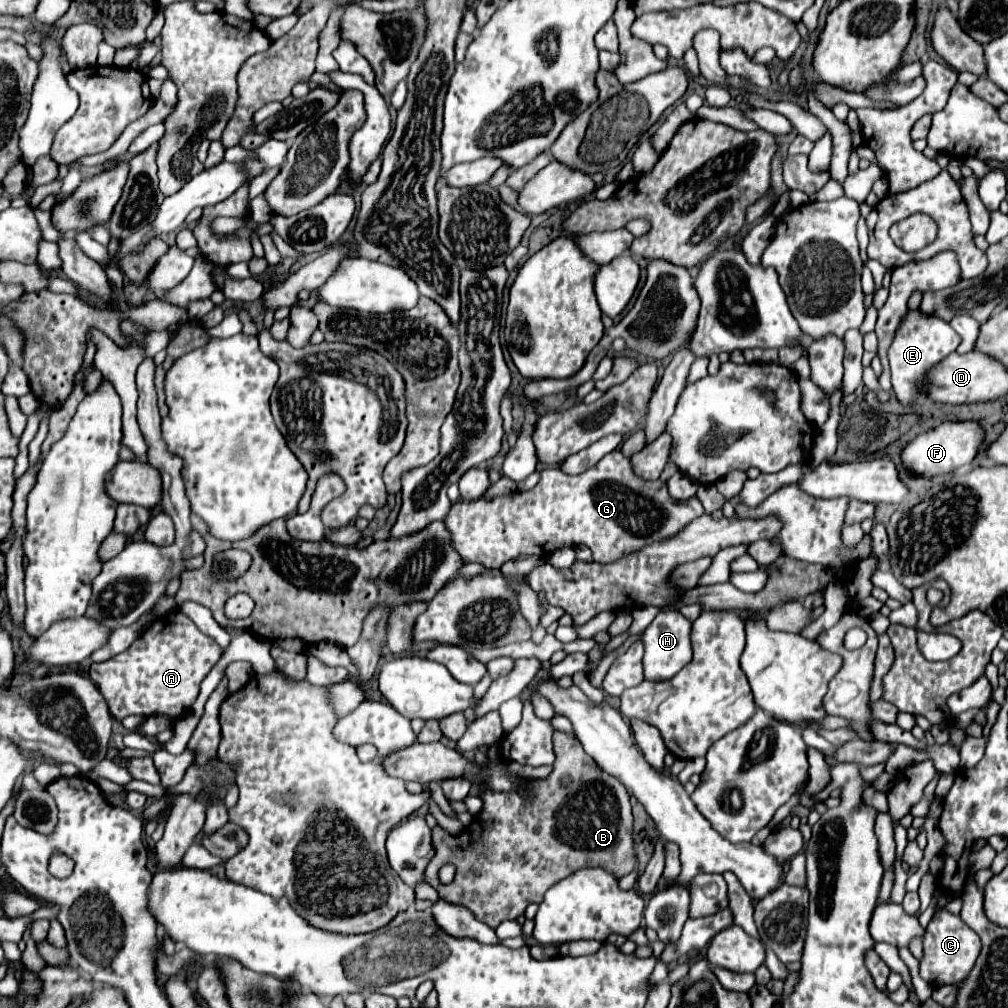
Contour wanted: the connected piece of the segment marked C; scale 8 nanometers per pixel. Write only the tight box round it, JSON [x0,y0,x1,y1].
[921,910,981,986]

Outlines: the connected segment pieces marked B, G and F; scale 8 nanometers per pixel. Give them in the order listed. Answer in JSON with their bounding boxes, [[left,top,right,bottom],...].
[[423,732,637,928],[445,450,703,568],[901,420,985,476]]

